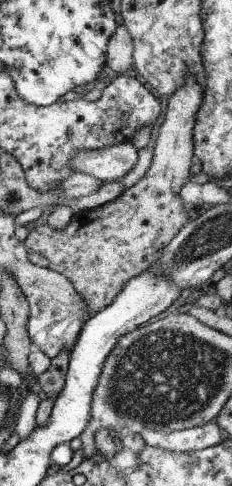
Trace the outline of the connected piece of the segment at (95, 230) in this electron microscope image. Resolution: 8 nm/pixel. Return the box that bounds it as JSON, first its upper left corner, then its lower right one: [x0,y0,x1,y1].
[23,75,203,315]

